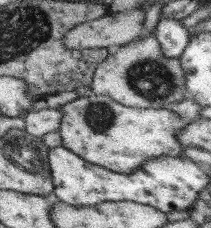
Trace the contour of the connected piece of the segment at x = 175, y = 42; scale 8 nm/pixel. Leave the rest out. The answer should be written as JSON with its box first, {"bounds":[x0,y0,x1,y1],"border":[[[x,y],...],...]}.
{"bounds":[155,18,190,59],"border":[[[160,18],[155,35],[161,44],[161,55],[165,59],[177,59],[182,54],[190,40],[189,31],[181,20]]]}

